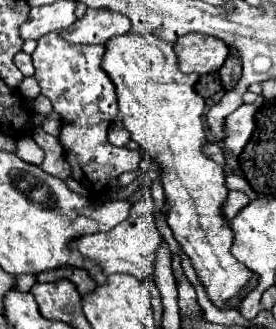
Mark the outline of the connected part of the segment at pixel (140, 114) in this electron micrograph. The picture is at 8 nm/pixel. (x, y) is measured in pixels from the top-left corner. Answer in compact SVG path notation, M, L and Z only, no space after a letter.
M128 32L114 36L104 46L102 70L116 86L122 122L130 130L132 140L142 146L144 156L158 162L162 168L160 176L166 202L172 206L168 226L172 228L176 242L192 260L212 304L230 308L228 300L242 292L252 274L242 262L234 260L230 252L234 234L220 212L220 206L228 196L224 170L202 152L202 146L206 144L202 124L204 98L194 88L200 76L180 72L174 44L160 40L158 36Z

